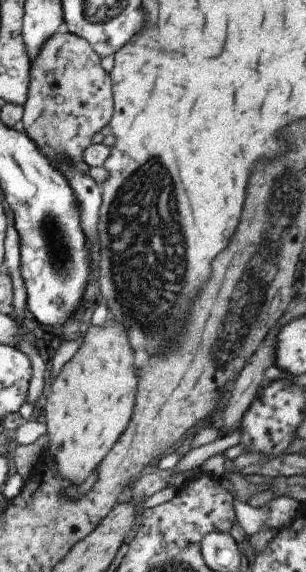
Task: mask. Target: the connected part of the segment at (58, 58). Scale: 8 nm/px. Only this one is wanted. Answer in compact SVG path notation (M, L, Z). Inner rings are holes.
M64 29L55 31L42 44L38 55L30 60L30 83L22 122L24 131L38 146L38 149L55 163L66 159L73 167L82 168L89 172L90 166L83 160L86 148L92 145L91 139L101 128L110 124L114 113L114 98L112 95L112 78L101 67L101 57L91 48L91 45L80 36L65 32Z

